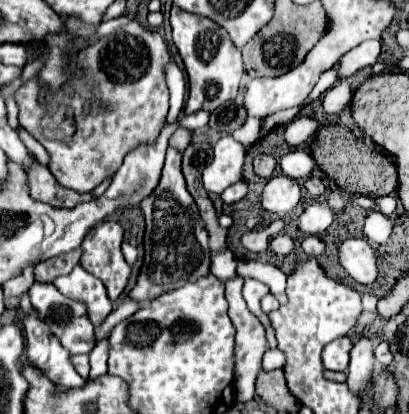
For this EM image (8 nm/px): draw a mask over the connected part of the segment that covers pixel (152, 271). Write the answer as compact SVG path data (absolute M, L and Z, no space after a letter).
M172 147L168 149L160 185L154 189L154 193L148 199L142 199L140 209L146 221L144 263L140 267L134 289L130 289L128 293L132 301L138 301L140 305L144 305L160 297L162 293L180 289L186 283L192 283L204 275L210 275L208 231L204 229L204 223L198 215L198 207L186 189L186 181L180 169L180 153L176 149Z

